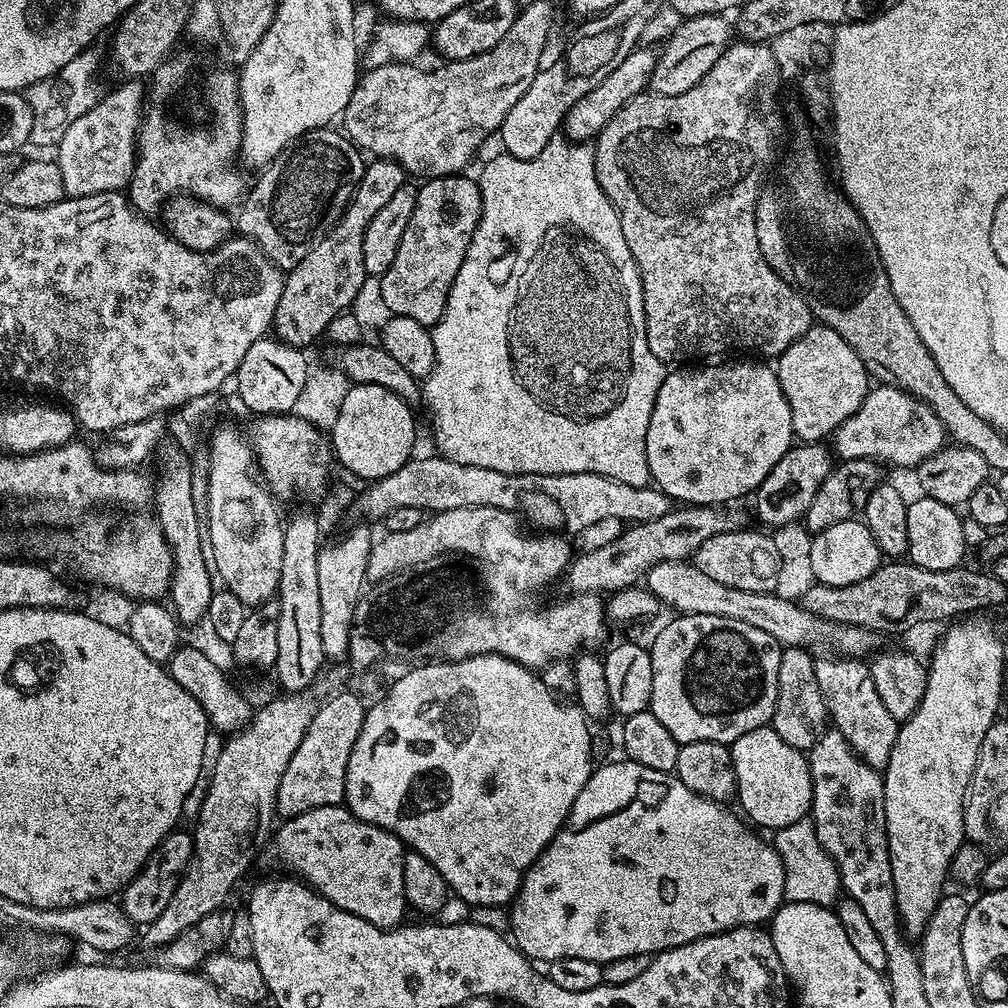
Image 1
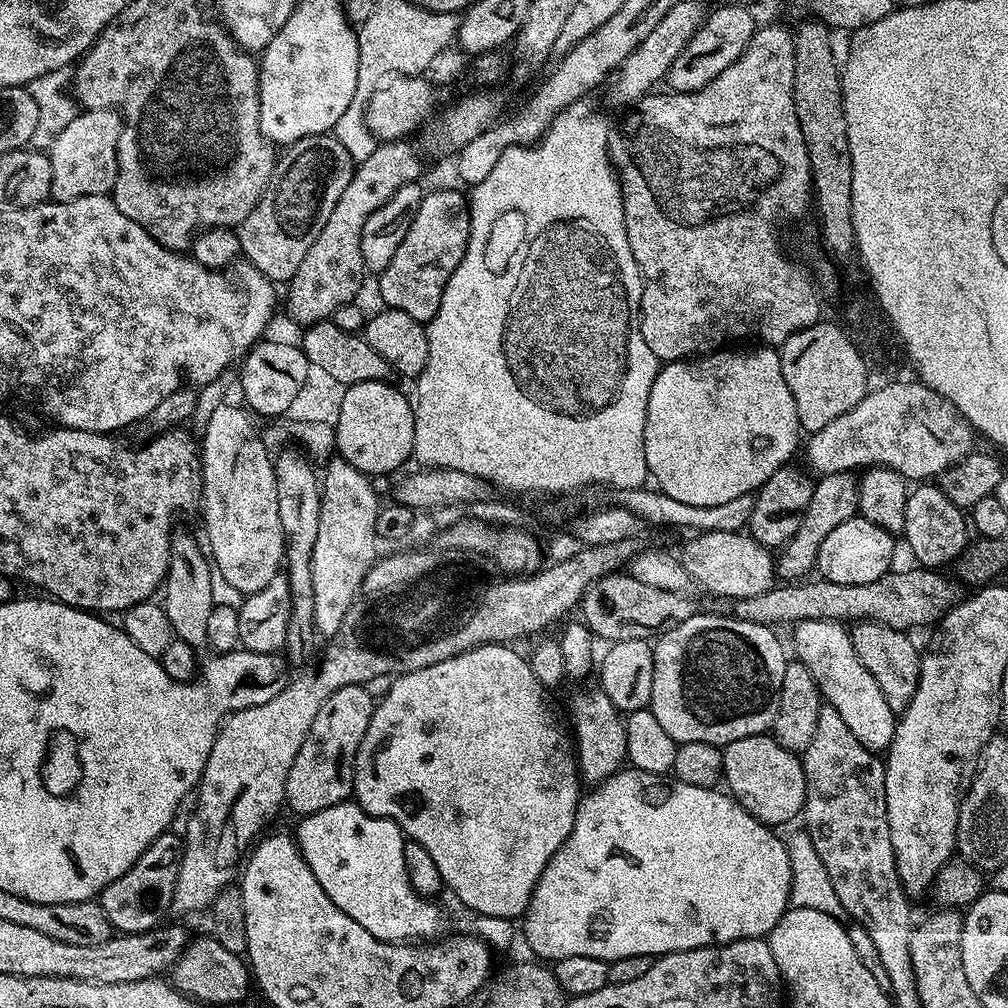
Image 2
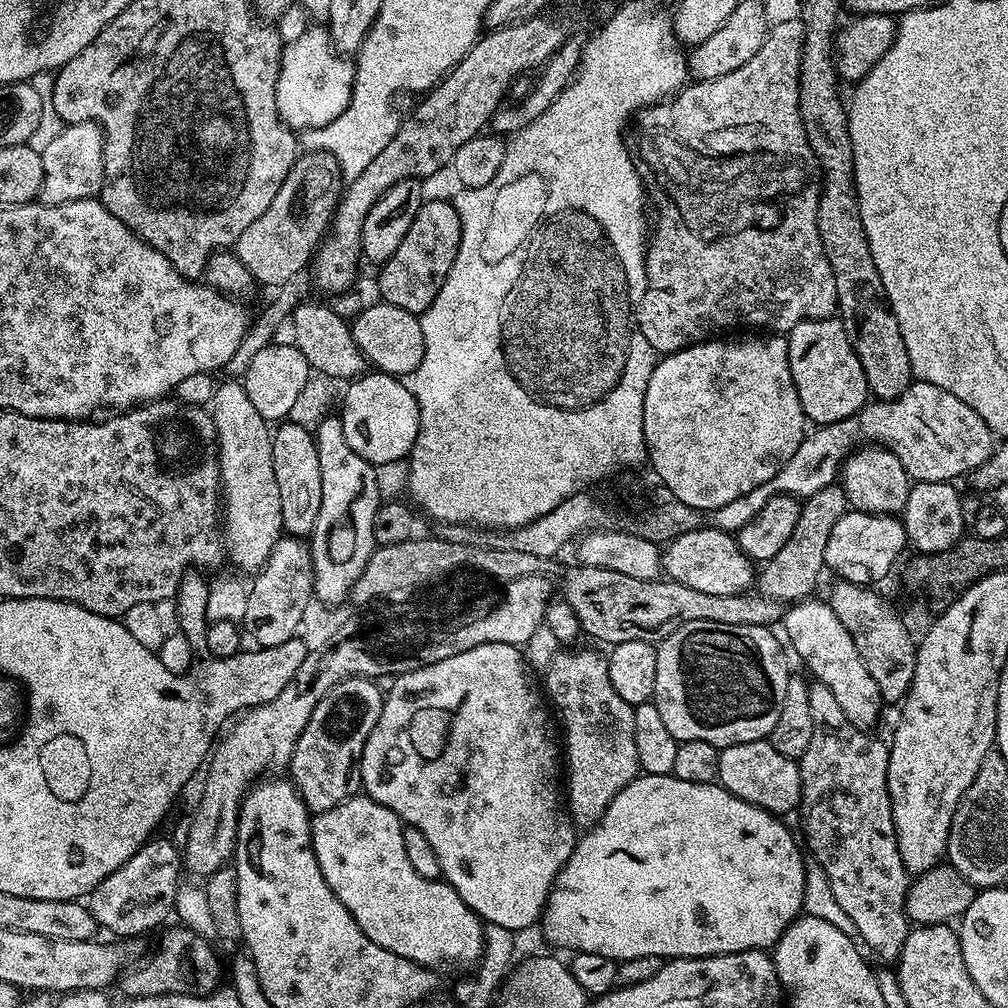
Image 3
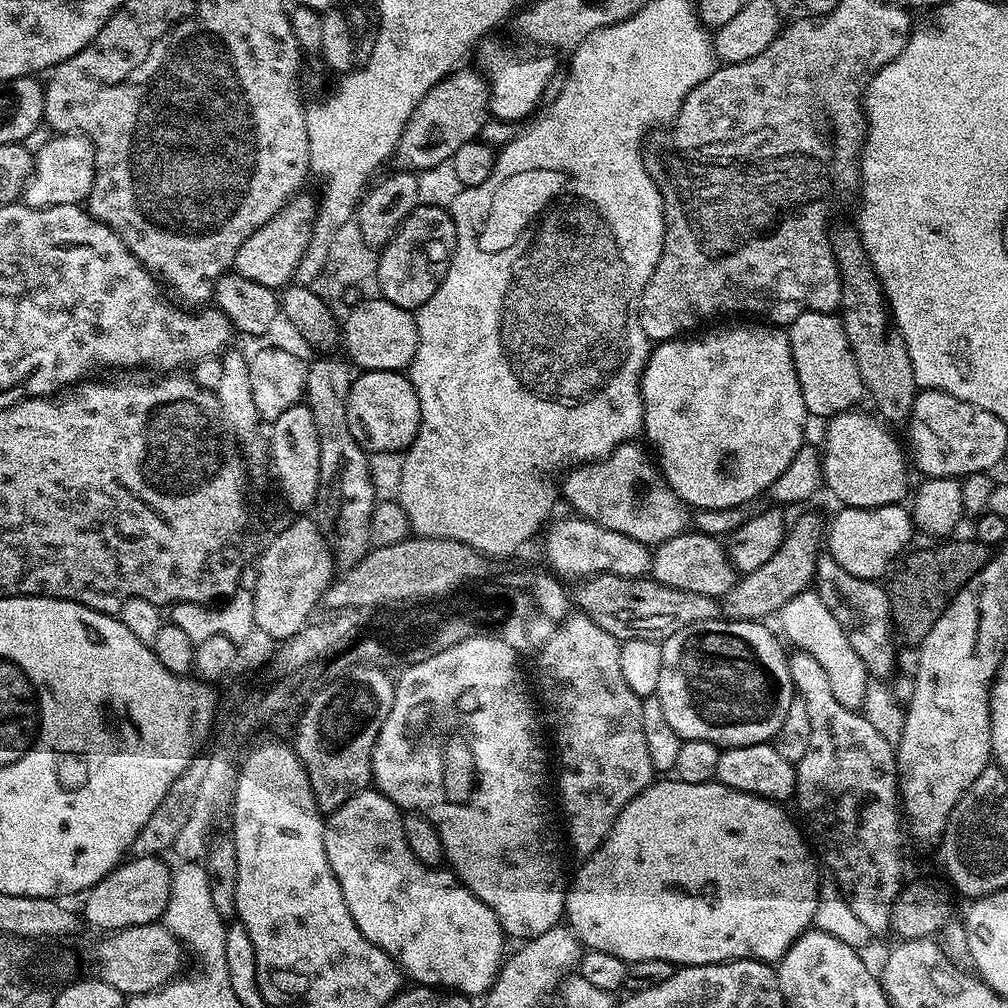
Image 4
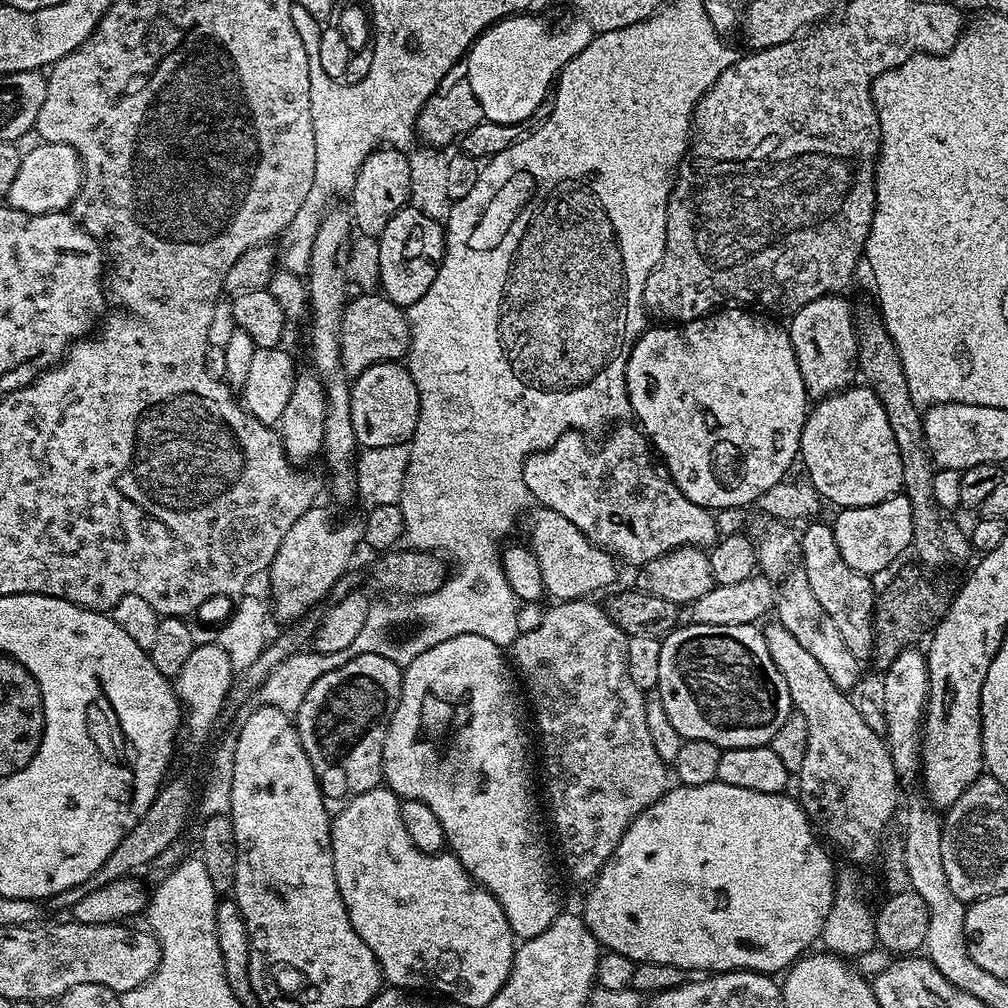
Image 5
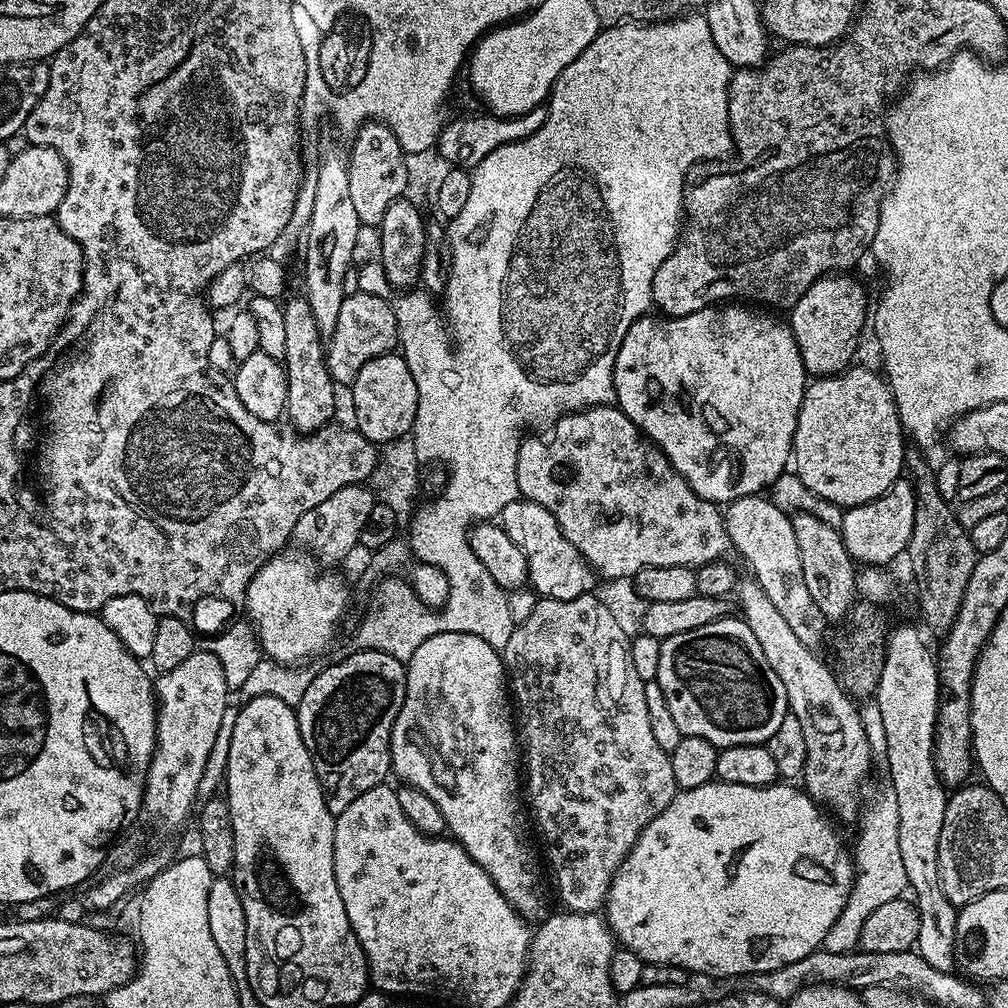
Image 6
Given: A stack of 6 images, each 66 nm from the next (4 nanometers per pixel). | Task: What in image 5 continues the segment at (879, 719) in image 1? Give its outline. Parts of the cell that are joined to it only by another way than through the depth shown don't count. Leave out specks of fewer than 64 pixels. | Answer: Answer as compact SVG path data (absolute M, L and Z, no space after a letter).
M796 566L793 572L784 576L784 581L778 584L778 596L774 607L774 616L779 624L786 626L794 638L798 638L799 644L810 653L813 658L822 662L822 670L830 674L830 682L834 686L851 690L860 680L862 675L862 662L854 654L850 654L850 646L842 642L842 634L838 634L838 626L830 619L830 614L822 610L818 598L810 590L810 582L806 582L806 574L803 567Z

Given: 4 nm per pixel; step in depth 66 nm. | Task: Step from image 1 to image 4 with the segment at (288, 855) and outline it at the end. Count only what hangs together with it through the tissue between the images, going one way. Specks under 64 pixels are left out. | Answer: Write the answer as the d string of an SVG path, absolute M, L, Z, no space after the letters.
M365 790L351 796L338 810L327 813L324 821L324 845L326 846L326 858L330 862L330 870L334 870L334 878L338 878L338 886L342 886L342 898L346 898L350 918L354 918L358 930L362 930L364 937L370 942L374 942L374 946L378 946L386 954L390 954L390 958L399 966L401 973L407 979L409 976L412 982L417 985L440 990L451 990L469 998L480 998L487 993L488 989L492 987L492 983L496 981L496 975L499 974L500 965L506 956L506 951L504 952L506 937L502 926L498 922L494 910L490 910L490 906L486 906L486 902L482 902L477 898L457 878L455 872L444 866L427 868L422 862L418 862L418 858L414 858L410 846L406 846L404 816L401 809L397 808L394 802L390 802L390 798L386 798L381 792L375 790Z

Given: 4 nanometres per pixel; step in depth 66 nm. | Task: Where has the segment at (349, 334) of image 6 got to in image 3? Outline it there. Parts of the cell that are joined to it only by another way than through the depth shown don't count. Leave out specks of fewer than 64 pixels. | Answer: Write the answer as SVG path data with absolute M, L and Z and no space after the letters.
M379 303L365 307L350 324L354 334L354 342L358 342L358 350L362 350L365 361L375 371L384 372L387 376L397 378L411 377L420 370L424 339L420 316L410 310L402 310L402 306Z

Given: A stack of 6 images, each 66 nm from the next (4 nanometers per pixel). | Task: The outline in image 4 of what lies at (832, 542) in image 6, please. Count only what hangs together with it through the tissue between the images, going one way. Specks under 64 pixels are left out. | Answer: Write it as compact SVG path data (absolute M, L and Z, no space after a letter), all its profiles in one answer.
M824 554L816 564L814 591L822 598L822 602L826 602L830 614L838 618L842 630L846 630L850 646L854 646L858 658L862 658L869 675L887 681L890 677L888 675L896 668L896 644L898 645L892 626L892 607L887 587L874 580L854 578L854 574L842 570L842 566L838 566L832 556Z

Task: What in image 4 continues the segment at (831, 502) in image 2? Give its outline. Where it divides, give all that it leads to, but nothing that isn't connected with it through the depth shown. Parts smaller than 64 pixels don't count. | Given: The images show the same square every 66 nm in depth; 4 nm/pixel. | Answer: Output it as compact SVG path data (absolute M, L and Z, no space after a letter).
M804 512L796 521L791 521L790 527L784 533L782 546L758 570L745 572L736 581L736 585L722 597L722 604L728 608L737 620L763 621L764 616L779 613L782 606L798 593L807 591L816 579L816 564L822 555L822 541L826 536L825 521L820 521L816 512Z

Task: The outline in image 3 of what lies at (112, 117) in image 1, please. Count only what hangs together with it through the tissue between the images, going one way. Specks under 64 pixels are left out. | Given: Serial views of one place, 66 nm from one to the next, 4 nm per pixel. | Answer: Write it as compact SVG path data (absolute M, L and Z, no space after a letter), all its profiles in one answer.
M78 122L65 126L58 138L46 146L46 150L40 153L42 158L42 188L39 199L45 204L65 204L75 200L91 200L99 197L100 188L104 185L104 132L94 122Z

